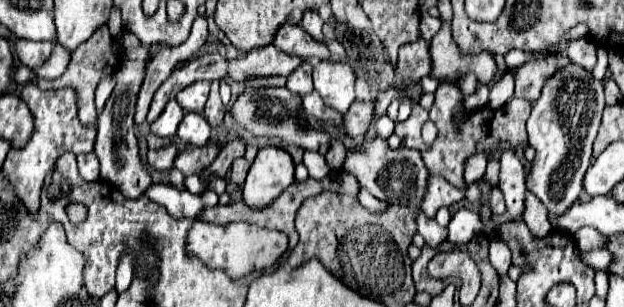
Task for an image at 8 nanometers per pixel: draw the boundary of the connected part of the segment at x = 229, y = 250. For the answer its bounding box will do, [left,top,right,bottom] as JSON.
[187,220,287,278]

